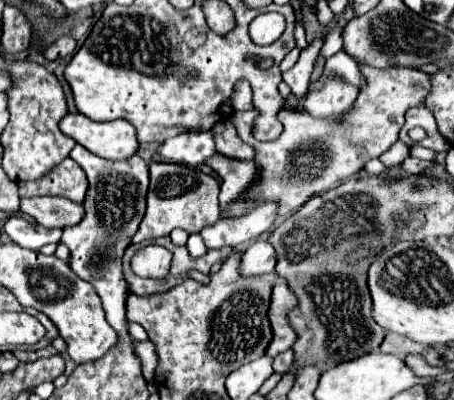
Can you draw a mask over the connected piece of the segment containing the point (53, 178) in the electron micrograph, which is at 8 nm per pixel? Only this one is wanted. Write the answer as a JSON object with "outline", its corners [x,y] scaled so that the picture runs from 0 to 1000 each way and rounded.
{"outline":[[[143,395],[108,440],[90,450],[42,460],[42,490],[143,490],[170,510],[183,508],[183,490],[192,480],[192,445],[187,430],[170,405]]]}

